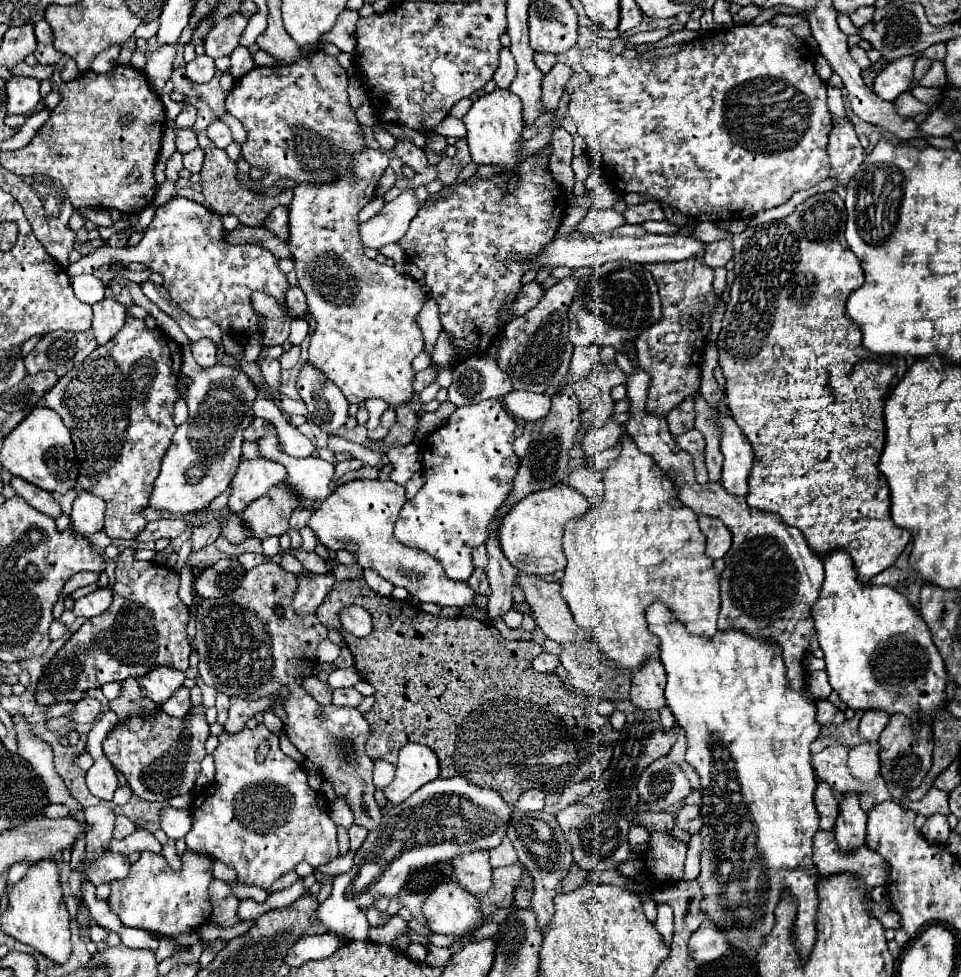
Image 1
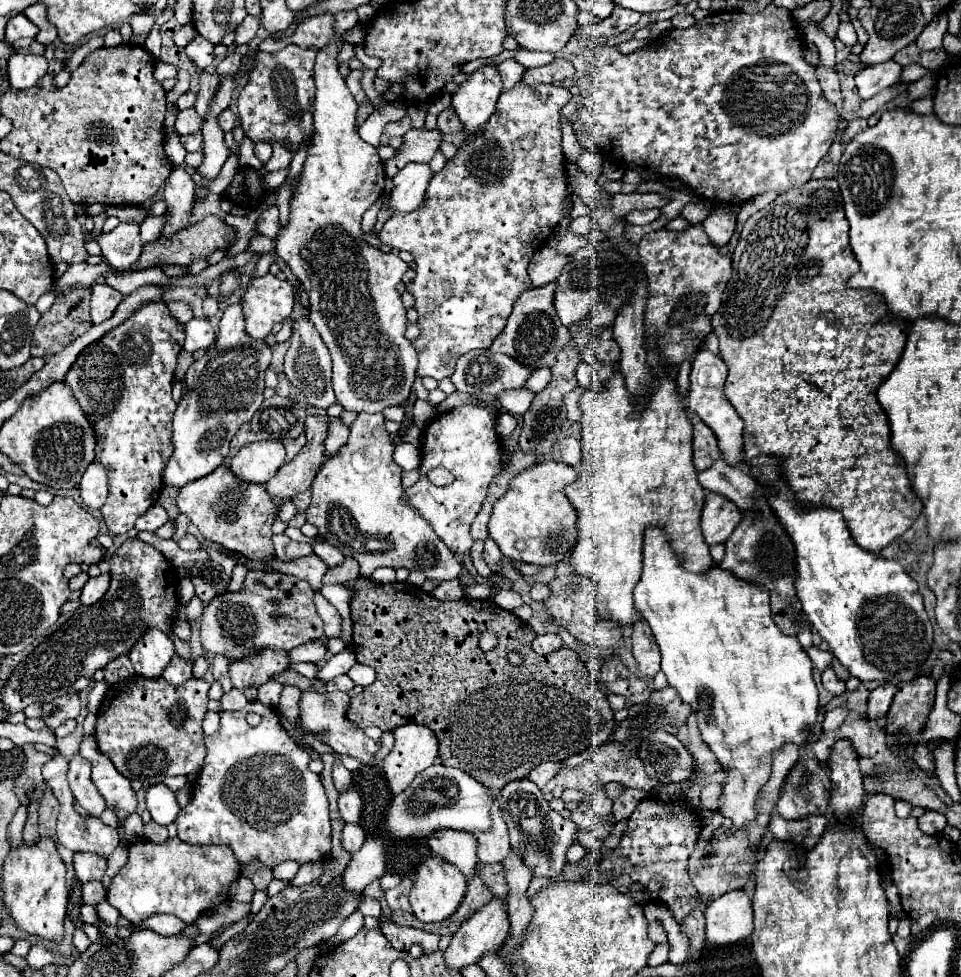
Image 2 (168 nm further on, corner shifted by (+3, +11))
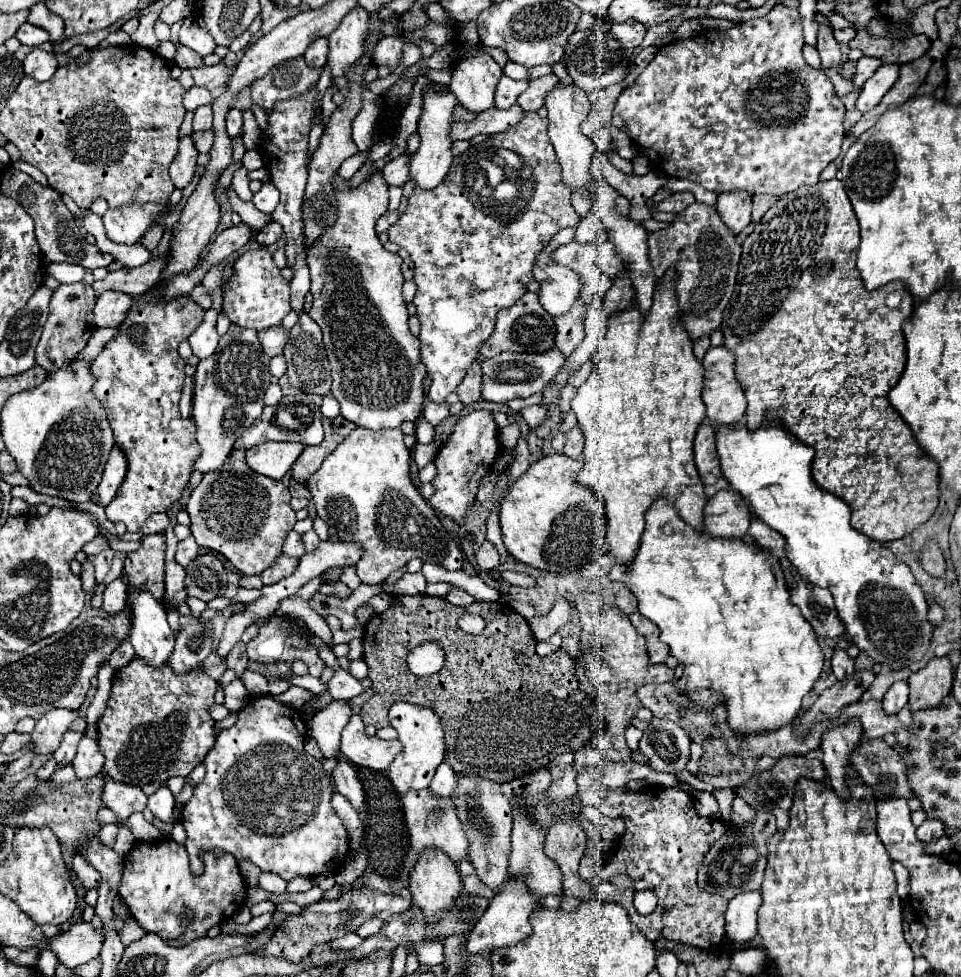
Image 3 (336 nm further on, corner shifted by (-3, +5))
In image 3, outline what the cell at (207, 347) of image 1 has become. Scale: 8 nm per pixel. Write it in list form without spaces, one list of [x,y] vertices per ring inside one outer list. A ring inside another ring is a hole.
[[[213,308],[208,309],[205,312],[202,325],[188,339],[190,347],[192,347],[192,353],[198,359],[210,357],[216,351],[216,347],[218,347],[218,333],[216,333],[217,318],[218,313]]]

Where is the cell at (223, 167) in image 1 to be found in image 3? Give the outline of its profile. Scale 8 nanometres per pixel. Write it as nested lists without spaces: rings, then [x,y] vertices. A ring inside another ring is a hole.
[[[176,43],[176,57],[174,57],[174,63],[180,67],[180,69],[192,69],[192,67],[202,67],[202,57],[196,55],[194,51],[190,51],[186,45],[182,43]]]

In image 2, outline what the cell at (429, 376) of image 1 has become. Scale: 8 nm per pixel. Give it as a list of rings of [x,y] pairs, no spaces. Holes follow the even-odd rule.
[[[524,81],[514,85],[510,91],[504,91],[500,95],[496,113],[488,121],[488,133],[484,133],[484,137],[468,137],[466,143],[456,151],[456,155],[446,163],[446,167],[430,179],[430,185],[426,189],[424,207],[404,215],[404,217],[392,217],[392,219],[388,219],[384,223],[384,229],[380,233],[380,241],[386,243],[388,247],[408,251],[414,257],[416,265],[418,265],[416,267],[416,277],[406,285],[408,293],[412,293],[414,299],[416,299],[418,327],[422,331],[422,335],[412,343],[414,349],[418,351],[418,369],[416,369],[418,375],[428,375],[428,377],[434,377],[436,381],[440,381],[440,379],[450,377],[454,373],[454,367],[456,367],[456,361],[458,361],[460,355],[464,355],[464,353],[468,353],[472,349],[488,349],[492,345],[492,341],[500,335],[500,331],[506,327],[506,321],[508,321],[508,315],[512,313],[514,301],[524,291],[528,291],[532,287],[530,279],[528,279],[528,273],[526,273],[528,263],[530,263],[534,251],[540,249],[548,241],[554,227],[558,225],[558,221],[564,215],[562,213],[562,201],[568,195],[568,183],[566,183],[566,161],[564,161],[564,153],[562,153],[562,145],[560,145],[562,131],[560,131],[558,113],[570,101],[570,97],[572,97],[570,91],[566,91],[564,87],[554,87],[554,85],[544,85],[544,83],[530,87]]]

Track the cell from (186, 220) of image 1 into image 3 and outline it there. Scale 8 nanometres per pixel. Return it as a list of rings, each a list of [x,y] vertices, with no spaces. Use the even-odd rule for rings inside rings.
[[[192,135],[182,137],[178,143],[178,153],[176,153],[174,161],[170,163],[170,177],[176,187],[184,189],[190,183],[194,169],[196,169],[196,157],[198,157],[198,151],[194,147]]]

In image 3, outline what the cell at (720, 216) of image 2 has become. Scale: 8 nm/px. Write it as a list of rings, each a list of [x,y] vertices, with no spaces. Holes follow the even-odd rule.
[[[726,191],[718,195],[718,213],[722,213],[724,223],[736,235],[750,223],[752,213],[752,197],[746,191]]]

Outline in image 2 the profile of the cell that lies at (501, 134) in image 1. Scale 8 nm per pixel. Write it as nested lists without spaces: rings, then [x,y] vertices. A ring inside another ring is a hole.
[[[488,65],[470,75],[468,83],[452,95],[452,107],[462,121],[466,135],[480,135],[482,125],[492,117],[498,97],[502,93],[502,81],[498,69]]]

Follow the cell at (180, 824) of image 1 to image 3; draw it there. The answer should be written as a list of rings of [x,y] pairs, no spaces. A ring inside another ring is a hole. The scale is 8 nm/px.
[[[164,785],[160,787],[154,795],[148,797],[148,809],[154,813],[154,817],[162,819],[162,821],[170,821],[176,823],[172,819],[172,809],[174,809],[174,795],[170,793],[170,789]]]

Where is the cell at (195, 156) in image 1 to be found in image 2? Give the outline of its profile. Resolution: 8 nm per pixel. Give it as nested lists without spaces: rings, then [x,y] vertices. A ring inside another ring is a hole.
[[[196,131],[196,133],[190,133],[188,137],[180,137],[184,149],[188,153],[196,153],[196,151],[202,151],[202,131]]]

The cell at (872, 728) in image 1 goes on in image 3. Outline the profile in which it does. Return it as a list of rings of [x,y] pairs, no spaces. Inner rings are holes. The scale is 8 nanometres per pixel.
[[[906,679],[896,681],[896,683],[888,689],[888,693],[884,695],[884,699],[882,699],[884,711],[890,713],[890,715],[898,713],[902,707],[906,707],[906,703],[908,703],[908,695],[910,695],[908,681],[906,681]]]

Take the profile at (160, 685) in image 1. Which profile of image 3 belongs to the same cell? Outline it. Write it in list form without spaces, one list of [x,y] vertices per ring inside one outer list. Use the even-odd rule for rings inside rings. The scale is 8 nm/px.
[[[132,589],[130,593],[134,593],[130,595],[130,641],[136,655],[152,667],[162,667],[174,649],[174,633],[166,621],[166,609],[144,589]]]

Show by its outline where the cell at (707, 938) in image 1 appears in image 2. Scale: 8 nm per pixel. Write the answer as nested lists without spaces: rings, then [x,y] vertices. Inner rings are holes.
[[[742,889],[714,899],[704,915],[708,945],[730,945],[752,933],[752,905]]]

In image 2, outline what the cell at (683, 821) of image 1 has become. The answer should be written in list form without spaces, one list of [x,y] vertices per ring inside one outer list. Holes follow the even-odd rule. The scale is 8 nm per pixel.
[[[712,781],[708,785],[704,785],[702,789],[702,795],[700,795],[700,803],[704,809],[710,809],[710,811],[716,811],[718,809],[718,797],[722,793],[722,785]]]

